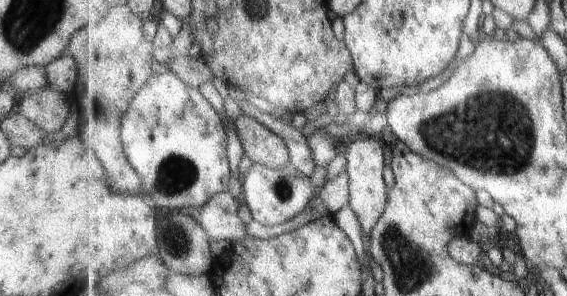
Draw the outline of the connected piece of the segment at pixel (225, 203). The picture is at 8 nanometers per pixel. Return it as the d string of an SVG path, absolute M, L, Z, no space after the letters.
M223 192L197 210L198 220L210 239L224 239L232 244L249 237L247 226L239 215L241 202L241 197L236 198L229 192Z

